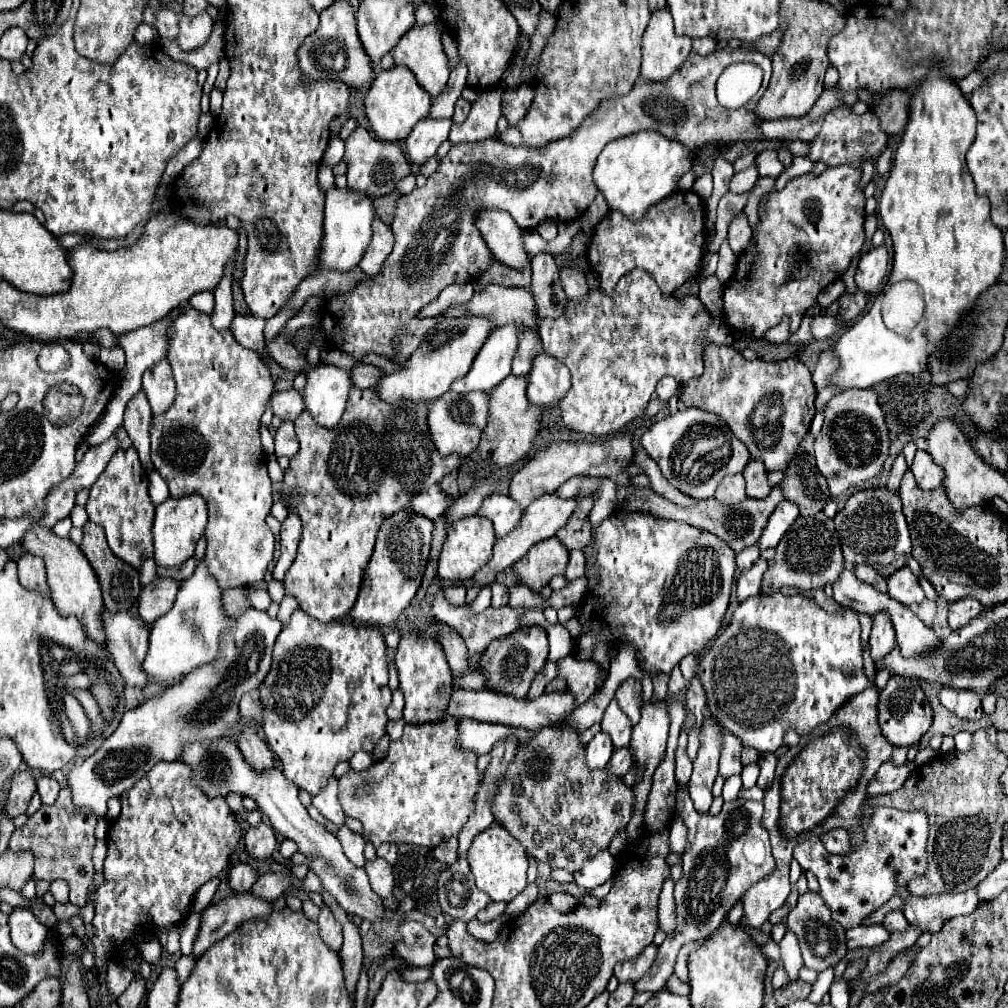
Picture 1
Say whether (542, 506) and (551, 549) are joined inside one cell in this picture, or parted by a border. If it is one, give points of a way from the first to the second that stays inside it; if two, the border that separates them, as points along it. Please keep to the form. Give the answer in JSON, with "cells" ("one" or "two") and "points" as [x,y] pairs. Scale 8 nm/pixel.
{"cells":"two","points":[[512,569],[513,565],[519,559],[522,559],[537,543],[556,536]]}

